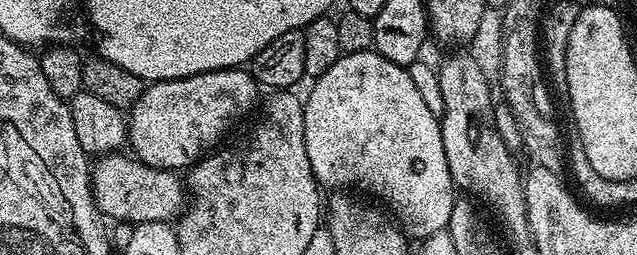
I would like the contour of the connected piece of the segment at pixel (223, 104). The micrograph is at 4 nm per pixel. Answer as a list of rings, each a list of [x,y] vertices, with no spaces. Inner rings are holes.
[[[226,67],[220,71],[206,71],[180,79],[160,79],[144,86],[139,100],[129,110],[127,119],[127,143],[134,158],[140,159],[145,165],[156,167],[162,171],[190,169],[208,154],[220,146],[219,138],[238,121],[247,115],[260,102],[260,84],[255,82],[250,70],[237,67]]]

